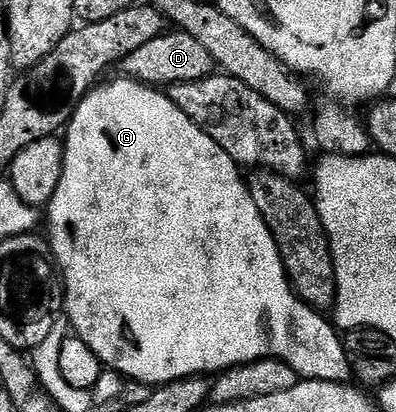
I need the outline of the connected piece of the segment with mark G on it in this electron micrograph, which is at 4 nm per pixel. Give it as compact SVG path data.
M129 78L117 79L112 81L111 84L102 82L91 88L87 96L74 109L74 114L70 117L69 125L64 132L64 166L62 167L60 186L56 186L56 194L51 198L48 205L48 211L50 211L50 218L48 214L48 224L50 220L50 232L48 231L50 250L54 252L55 258L58 259L58 267L62 273L64 312L66 308L66 316L70 319L71 325L69 324L69 327L72 329L73 335L79 336L88 346L88 350L92 350L92 354L96 354L96 358L100 358L100 362L107 369L118 372L127 381L138 380L141 384L151 386L170 384L173 380L183 380L189 376L206 376L211 374L210 372L221 374L228 368L235 368L241 364L254 364L258 360L283 360L288 366L292 366L292 370L296 370L296 374L302 380L323 380L324 382L336 382L337 384L349 381L352 373L348 366L348 354L342 345L343 337L340 335L339 329L327 317L326 321L322 317L325 315L321 311L311 308L305 300L298 299L297 292L290 285L290 278L286 274L284 262L280 258L280 250L276 246L264 218L260 218L260 210L256 210L256 202L252 202L249 183L244 179L244 176L242 180L241 174L238 173L241 172L240 165L215 140L208 138L208 134L204 134L204 130L200 130L200 126L196 126L196 122L192 122L192 118L188 118L188 114L184 114L184 110L180 110L180 106L173 104L165 91L148 84L139 84L138 81Z

